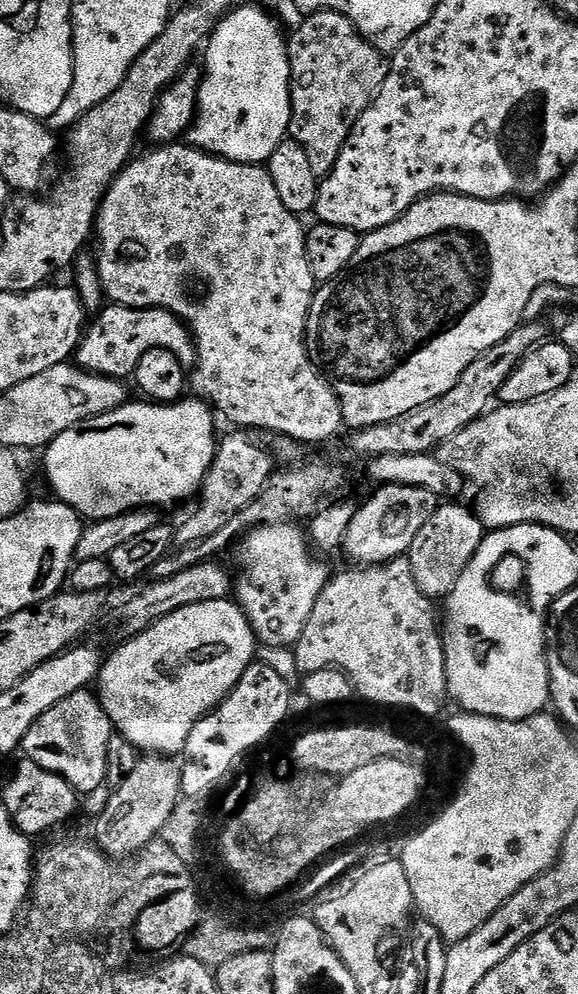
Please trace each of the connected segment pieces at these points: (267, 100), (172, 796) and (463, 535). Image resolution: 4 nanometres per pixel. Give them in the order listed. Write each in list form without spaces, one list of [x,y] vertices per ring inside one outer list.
[[[245,2],[242,7],[229,12],[206,41],[200,98],[190,129],[190,140],[203,152],[210,152],[223,160],[264,166],[289,135],[288,127],[292,121],[292,59],[288,56],[289,41],[281,21],[265,7],[255,6],[252,2]]]
[[[148,754],[136,763],[132,773],[123,782],[115,785],[113,792],[116,793],[105,802],[96,820],[94,840],[103,852],[135,854],[161,835],[182,797],[180,769],[175,759]]]
[[[444,502],[436,513],[428,519],[426,526],[418,530],[418,538],[410,546],[407,559],[414,570],[414,582],[418,582],[418,590],[430,598],[446,598],[458,586],[458,578],[462,578],[462,570],[470,566],[470,558],[482,546],[486,529],[479,515],[472,512],[464,502]]]

